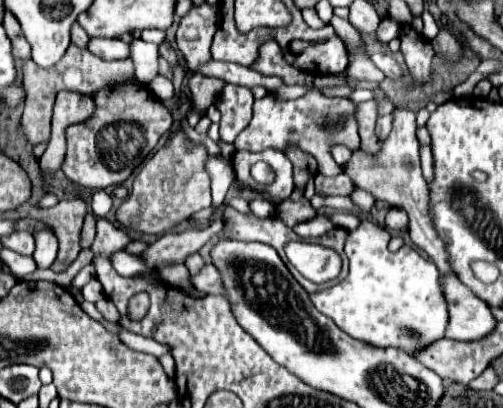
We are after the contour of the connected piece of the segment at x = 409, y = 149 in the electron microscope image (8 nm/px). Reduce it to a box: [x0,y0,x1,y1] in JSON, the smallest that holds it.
[347,108,453,276]

